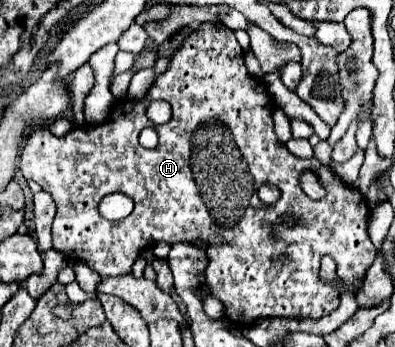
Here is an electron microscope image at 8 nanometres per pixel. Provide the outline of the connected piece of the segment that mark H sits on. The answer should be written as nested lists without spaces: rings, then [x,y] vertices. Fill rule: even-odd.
[[[201,23],[199,29],[195,29],[185,41],[183,45],[179,47],[179,51],[171,57],[171,65],[169,69],[159,75],[153,83],[153,87],[149,89],[149,93],[135,101],[135,99],[119,99],[119,103],[113,105],[113,111],[109,115],[109,119],[105,123],[101,123],[101,127],[77,127],[73,129],[71,133],[63,135],[63,137],[57,137],[53,133],[49,133],[47,129],[39,129],[39,131],[33,131],[21,151],[21,173],[25,179],[33,179],[37,181],[43,191],[49,191],[53,195],[53,201],[57,205],[57,215],[53,219],[53,249],[61,251],[67,259],[75,261],[85,261],[91,269],[95,269],[101,277],[107,277],[107,275],[125,275],[125,273],[131,273],[131,267],[135,263],[135,259],[139,257],[141,249],[157,243],[157,241],[167,241],[167,243],[179,243],[179,241],[207,241],[207,257],[209,257],[209,265],[205,271],[205,277],[207,287],[209,287],[209,293],[213,297],[217,297],[223,307],[225,307],[225,319],[227,321],[233,321],[233,325],[239,325],[239,327],[245,327],[245,325],[251,325],[259,319],[269,319],[269,317],[279,317],[279,319],[319,319],[319,317],[325,317],[329,315],[333,309],[337,309],[339,305],[339,295],[335,289],[331,289],[329,285],[323,285],[323,281],[319,279],[319,263],[321,263],[321,257],[327,253],[329,257],[333,257],[333,261],[337,263],[337,275],[339,279],[343,279],[345,283],[349,285],[355,285],[359,287],[365,279],[365,273],[367,269],[371,267],[373,259],[375,259],[375,253],[377,249],[373,247],[369,235],[367,235],[367,221],[369,221],[369,205],[365,203],[365,197],[351,185],[343,185],[339,179],[333,177],[333,171],[325,165],[321,165],[317,159],[297,159],[293,157],[285,145],[281,145],[277,141],[277,135],[273,131],[273,119],[271,119],[271,113],[273,113],[273,99],[269,97],[267,93],[267,85],[263,83],[263,79],[257,79],[253,77],[245,63],[243,63],[243,51],[241,51],[241,45],[237,43],[235,35],[233,35],[233,29],[227,29],[227,27],[215,27],[211,23]],[[151,99],[165,99],[171,107],[173,107],[173,117],[169,123],[165,125],[155,125],[153,121],[149,121],[147,117],[147,105],[151,103]],[[143,127],[153,127],[157,133],[159,133],[159,145],[155,149],[145,149],[141,143],[139,143],[139,131]],[[305,171],[313,171],[321,185],[325,187],[327,195],[319,201],[313,201],[309,199],[303,189],[301,189],[301,175]],[[261,185],[273,185],[281,191],[281,197],[277,203],[273,205],[267,205],[263,203],[259,197],[257,197],[257,189]],[[107,193],[125,193],[129,195],[133,201],[135,201],[135,209],[133,213],[127,217],[127,219],[121,219],[121,221],[107,221],[99,215],[99,201],[107,195]]]

